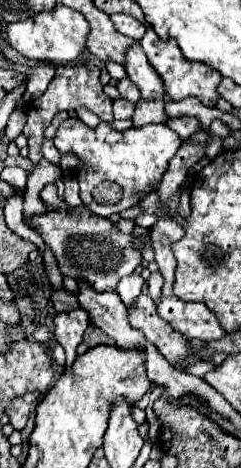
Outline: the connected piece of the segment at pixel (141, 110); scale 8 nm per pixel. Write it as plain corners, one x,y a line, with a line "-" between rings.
140,100
136,104
136,112
134,112
134,118
132,118
132,124
134,128
140,128
144,124
166,124
168,122
168,116
164,114
164,102
162,100

